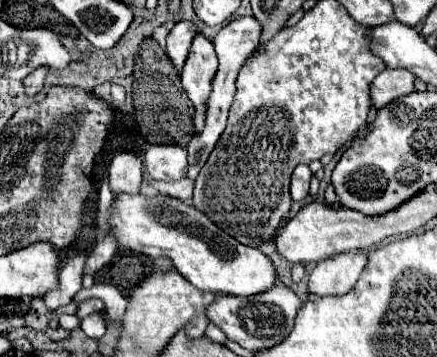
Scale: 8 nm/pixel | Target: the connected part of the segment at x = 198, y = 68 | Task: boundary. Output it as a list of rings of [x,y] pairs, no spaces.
[[[198,33],[196,39],[192,41],[188,59],[180,73],[182,87],[194,105],[195,134],[200,133],[200,129],[204,127],[206,105],[212,93],[212,79],[216,71],[218,71],[218,59],[214,53],[214,45],[208,39],[204,39],[204,35]]]

